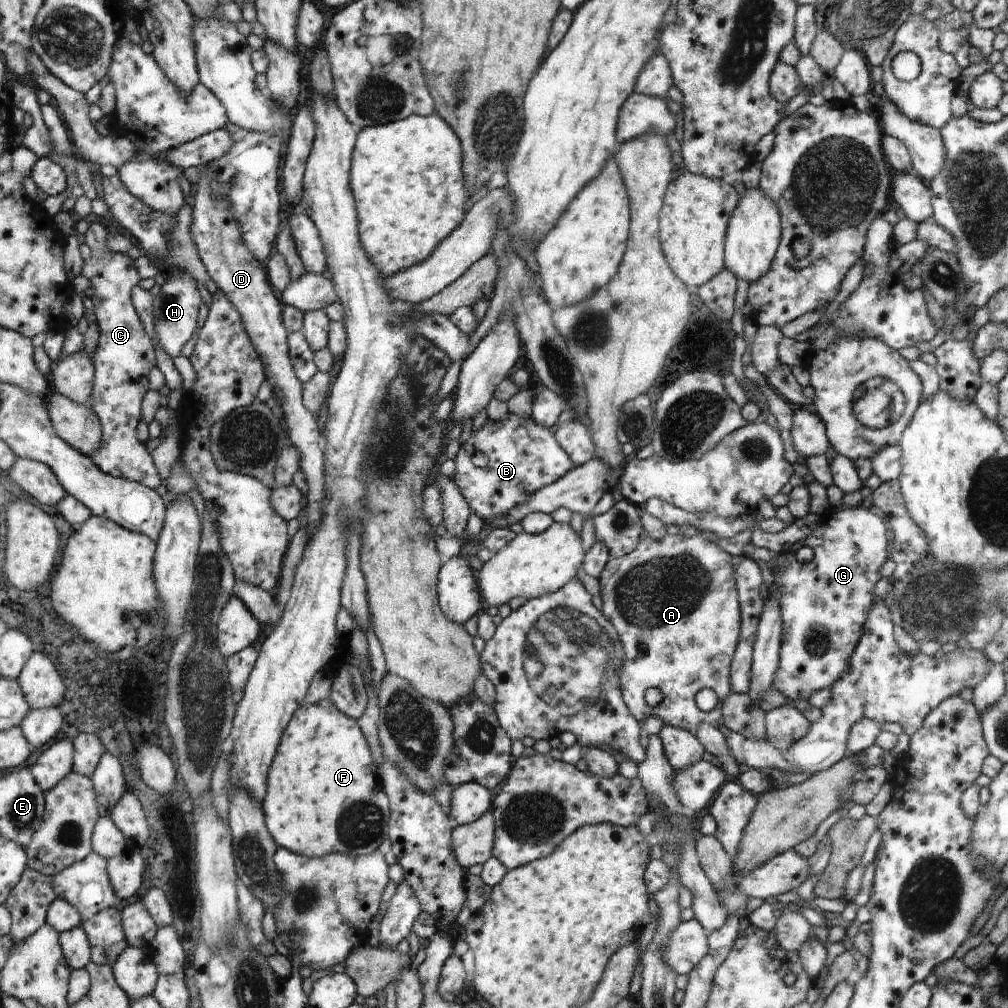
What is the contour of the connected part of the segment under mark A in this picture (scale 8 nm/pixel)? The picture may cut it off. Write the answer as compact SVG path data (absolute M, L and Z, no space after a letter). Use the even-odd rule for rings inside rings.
M645 532L645 535L638 543L638 546L632 552L629 552L620 558L610 559L601 572L601 575L599 576L601 588L599 595L603 600L601 613L616 629L623 648L623 663L619 668L620 692L622 692L628 710L630 710L632 716L634 716L637 721L641 722L644 718L648 718L648 716L659 716L664 721L665 725L672 725L690 731L693 735L696 734L697 726L700 722L707 722L715 727L719 727L723 724L723 716L720 710L722 705L719 704L714 710L702 712L694 702L694 695L699 690L702 690L702 688L710 688L710 690L714 690L716 693L719 702L722 702L724 697L734 690L731 687L731 664L734 662L735 650L739 644L739 632L741 629L741 606L739 603L738 589L736 588L735 568L733 567L734 558L734 556L724 551L721 547L718 547L703 534L688 538L681 533L678 535L667 533L662 540L657 541ZM648 688L658 688L658 690L661 690L662 694L664 694L662 702L655 707L648 706L644 699L644 695Z

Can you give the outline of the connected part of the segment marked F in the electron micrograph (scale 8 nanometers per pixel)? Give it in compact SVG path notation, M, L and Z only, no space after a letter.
M328 697L318 703L304 702L287 724L278 754L270 763L267 795L262 801L265 826L277 847L312 858L322 858L328 854L358 857L378 850L382 840L388 838L390 814L389 797L378 771L356 720L340 712Z

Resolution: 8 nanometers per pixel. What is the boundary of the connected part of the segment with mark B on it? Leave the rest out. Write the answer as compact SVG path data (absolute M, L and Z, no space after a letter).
M508 413L503 419L497 421L488 418L479 429L473 429L471 437L460 445L453 461L456 471L452 478L459 486L468 506L482 518L484 523L490 524L497 517L506 516L514 508L526 503L528 497L555 483L574 467L571 457L547 426L536 424L531 417L521 418L514 413Z

